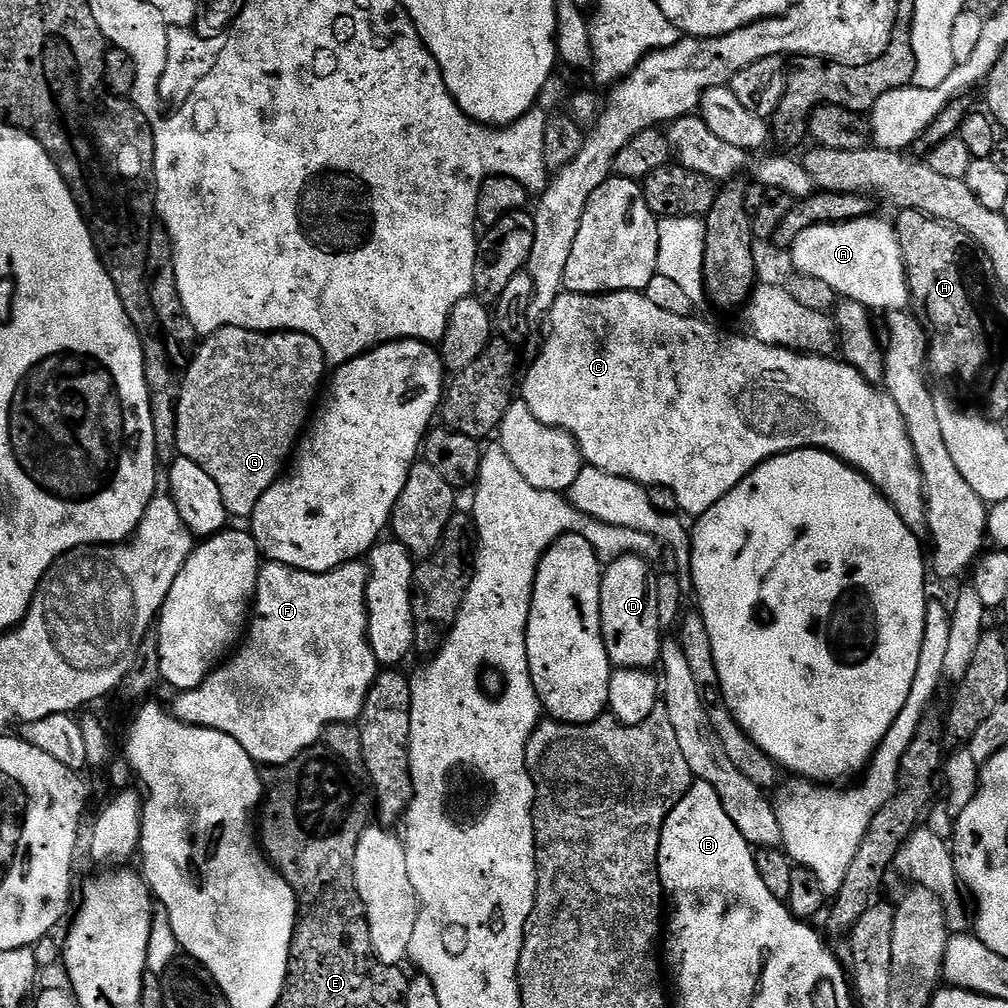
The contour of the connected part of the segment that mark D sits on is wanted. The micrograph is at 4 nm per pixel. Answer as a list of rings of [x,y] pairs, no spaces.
[[[626,554],[611,561],[600,577],[602,642],[613,669],[651,669],[660,659],[662,629],[658,622],[656,576],[640,554]]]

